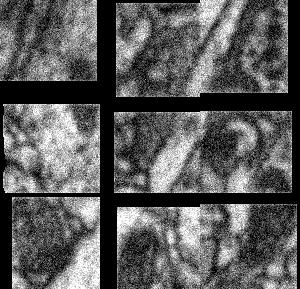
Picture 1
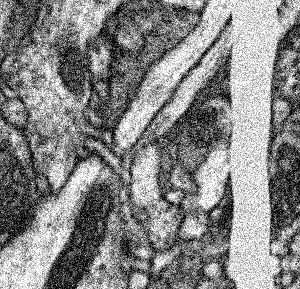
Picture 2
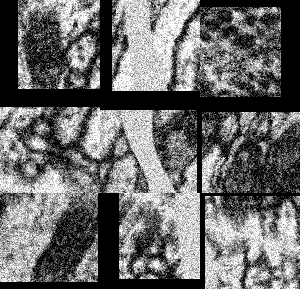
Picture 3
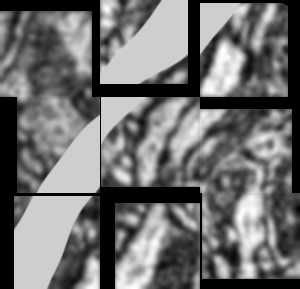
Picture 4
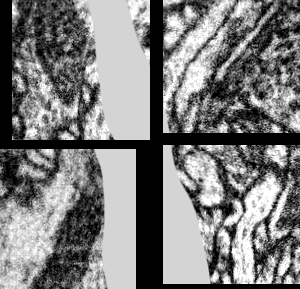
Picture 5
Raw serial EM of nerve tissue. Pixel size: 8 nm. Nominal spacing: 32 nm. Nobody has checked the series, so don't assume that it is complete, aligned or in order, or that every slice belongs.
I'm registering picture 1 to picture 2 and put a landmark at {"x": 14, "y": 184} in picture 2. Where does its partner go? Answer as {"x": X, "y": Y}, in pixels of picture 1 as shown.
{"x": 47, "y": 224}

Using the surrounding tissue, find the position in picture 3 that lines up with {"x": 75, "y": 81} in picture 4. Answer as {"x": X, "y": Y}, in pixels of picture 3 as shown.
{"x": 62, "y": 38}

